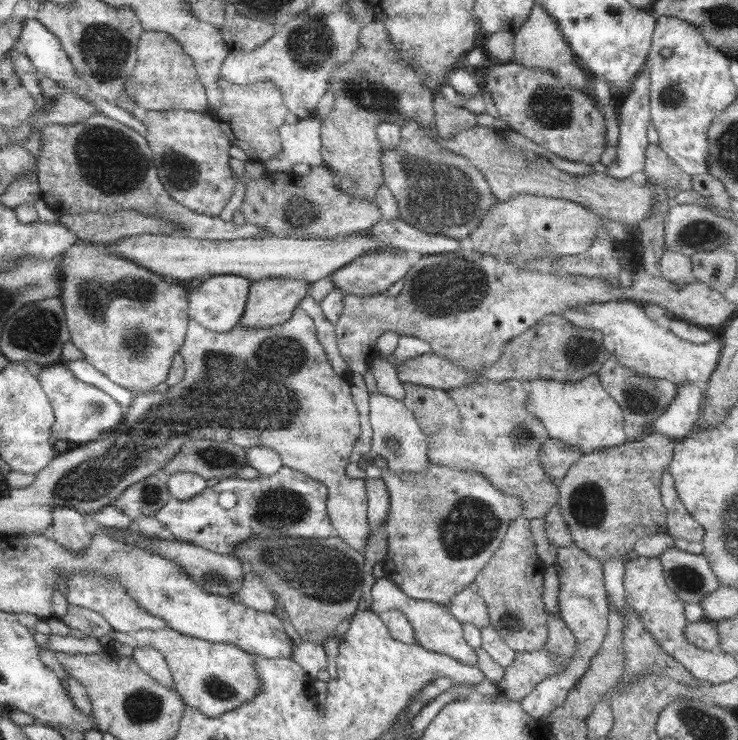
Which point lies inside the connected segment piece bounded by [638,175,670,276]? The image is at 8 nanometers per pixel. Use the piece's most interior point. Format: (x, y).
(652, 241)

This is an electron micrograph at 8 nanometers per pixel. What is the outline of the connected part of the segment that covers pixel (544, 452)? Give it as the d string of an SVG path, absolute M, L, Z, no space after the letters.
M550 437L540 448L538 461L552 481L564 478L566 472L582 458L582 449L576 445L566 445L564 441Z

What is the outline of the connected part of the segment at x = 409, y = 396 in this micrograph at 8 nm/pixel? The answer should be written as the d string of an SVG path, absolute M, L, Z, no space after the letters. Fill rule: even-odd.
M405 382L405 397L401 400L413 412L426 436L436 434L440 425L460 427L460 408L450 398L447 389Z

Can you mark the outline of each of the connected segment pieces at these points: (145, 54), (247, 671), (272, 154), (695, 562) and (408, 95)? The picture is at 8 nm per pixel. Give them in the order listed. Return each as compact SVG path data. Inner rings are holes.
M159 30L143 31L137 54L134 73L124 83L124 93L134 100L137 108L145 112L172 109L207 112L207 96L194 68L194 60L171 34Z
M168 627L158 630L138 630L133 633L113 631L113 642L136 647L158 649L169 666L174 684L173 690L189 708L208 719L216 719L223 713L237 710L263 692L263 681L254 668L254 657L249 652L226 643L208 642L180 634Z
M218 79L218 88L222 90L222 105L214 112L208 113L214 122L218 122L220 130L226 134L232 145L241 148L248 160L259 161L276 158L282 152L281 135L283 127L296 124L299 118L284 106L282 92L272 82L258 82L255 85L240 86Z
M674 547L664 550L658 559L662 561L664 578L670 590L676 592L687 604L702 602L708 594L712 594L721 585L704 555L684 552Z
M369 22L360 30L358 48L354 52L354 58L350 58L350 62L346 62L346 64L338 66L334 70L334 78L330 78L330 82L328 82L329 90L336 97L336 103L334 103L330 114L322 120L320 127L321 156L324 166L327 166L329 170L334 169L346 177L352 177L354 189L350 194L354 195L355 198L365 198L369 202L374 202L378 185L384 183L380 162L383 148L377 138L376 125L380 121L390 121L390 123L402 128L406 119L414 119L424 129L434 129L434 92L422 85L422 77L404 61L400 52L401 50L396 44L390 40L384 23Z

